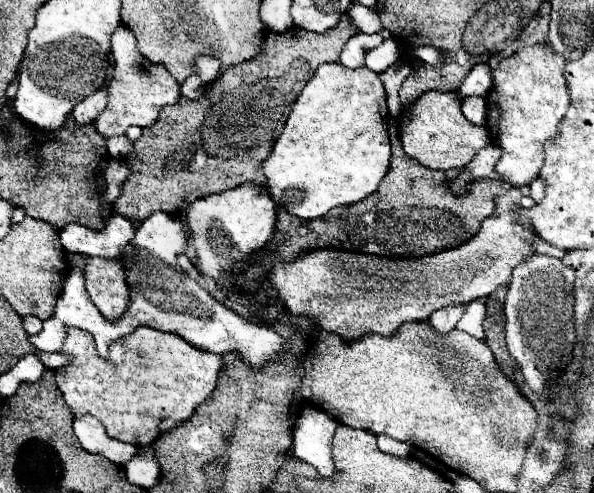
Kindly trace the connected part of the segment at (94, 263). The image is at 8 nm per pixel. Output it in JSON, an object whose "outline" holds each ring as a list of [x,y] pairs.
{"outline":[[[85,258],[85,290],[91,302],[99,308],[107,320],[117,320],[127,304],[129,304],[129,290],[125,282],[125,272],[119,262],[107,258]]]}

